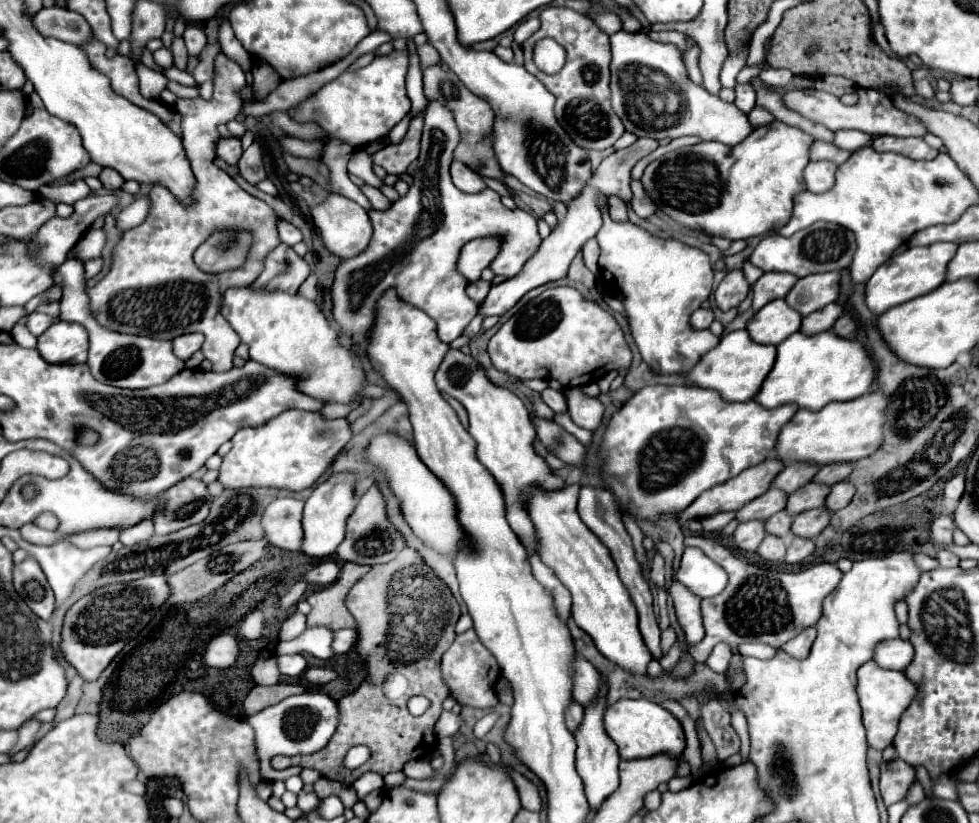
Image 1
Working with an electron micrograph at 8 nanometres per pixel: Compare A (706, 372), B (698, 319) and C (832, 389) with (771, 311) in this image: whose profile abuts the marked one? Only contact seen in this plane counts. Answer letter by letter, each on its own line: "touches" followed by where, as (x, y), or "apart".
A: touches (758, 342)
B: apart
C: touches (788, 336)

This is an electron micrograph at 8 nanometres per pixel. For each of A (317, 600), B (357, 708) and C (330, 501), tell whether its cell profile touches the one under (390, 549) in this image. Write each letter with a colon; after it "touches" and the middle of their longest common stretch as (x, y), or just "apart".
A: touches (356, 562)
B: touches (396, 556)
C: touches (345, 528)

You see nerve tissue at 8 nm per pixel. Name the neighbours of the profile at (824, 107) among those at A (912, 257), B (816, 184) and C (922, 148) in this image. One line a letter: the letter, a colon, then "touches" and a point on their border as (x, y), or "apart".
A: apart
B: apart
C: touches (899, 136)

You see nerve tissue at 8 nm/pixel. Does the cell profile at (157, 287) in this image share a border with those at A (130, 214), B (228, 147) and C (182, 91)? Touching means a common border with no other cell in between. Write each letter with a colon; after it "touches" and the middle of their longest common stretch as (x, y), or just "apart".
A: touches (145, 217)
B: touches (216, 147)
C: touches (188, 98)

